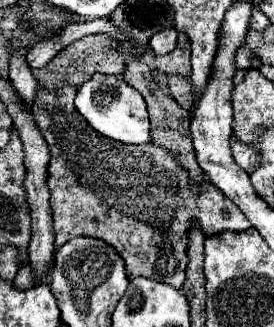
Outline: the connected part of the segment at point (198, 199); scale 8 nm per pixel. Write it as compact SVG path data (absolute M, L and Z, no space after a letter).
M40 87L40 91L36 91L36 99L32 101L32 115L50 147L48 187L52 193L50 207L54 213L56 249L80 235L100 237L120 253L120 257L126 263L130 279L146 277L180 289L184 283L184 269L188 263L186 247L188 247L188 229L192 221L200 223L200 227L208 237L222 233L226 229L246 231L252 227L244 217L244 213L240 211L240 207L228 201L226 195L220 193L218 187L214 187L210 181L204 181L202 185L190 185L188 171L184 171L172 159L172 155L168 155L166 149L156 147L152 143L124 145L104 139L98 131L92 131L86 119L76 111L74 95L76 87L60 87L60 91L52 93Z

